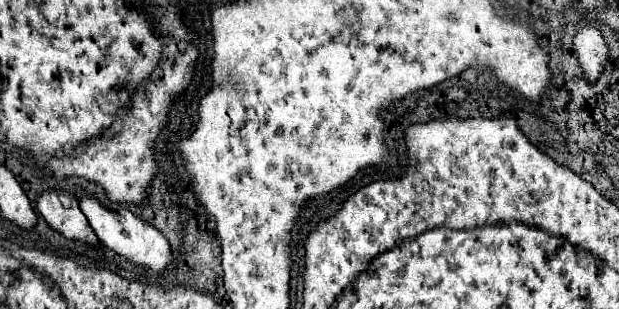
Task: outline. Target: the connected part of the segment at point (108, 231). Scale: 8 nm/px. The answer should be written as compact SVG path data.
M82 193L78 197L78 203L80 203L80 209L86 215L90 227L94 229L96 237L108 249L112 249L114 253L126 257L132 263L150 267L154 271L162 271L168 265L172 251L170 251L170 245L168 245L166 237L156 227L152 227L146 221L142 221L136 213L132 213L130 209L108 209L98 199L94 199L94 197L86 195L86 193Z

